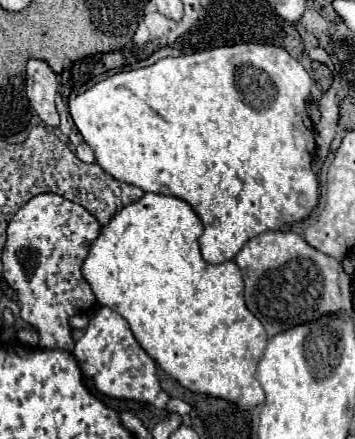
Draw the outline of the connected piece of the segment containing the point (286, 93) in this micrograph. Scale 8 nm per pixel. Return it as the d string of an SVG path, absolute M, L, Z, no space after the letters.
M235 44L235 46L219 46L209 48L203 52L186 55L182 53L178 57L166 57L157 64L147 68L121 71L105 78L103 82L95 84L87 92L79 94L75 100L69 102L69 112L73 116L75 126L79 128L83 140L91 146L95 152L97 164L111 174L113 178L139 186L143 192L155 192L155 194L171 194L181 200L185 200L201 218L205 230L199 238L201 256L209 264L221 264L227 260L233 260L237 252L261 232L269 230L283 230L287 224L295 224L303 218L307 218L313 208L317 206L317 176L313 172L311 163L316 156L315 128L312 120L309 120L305 98L309 98L311 90L311 76L309 72L283 48L269 46L269 44Z

